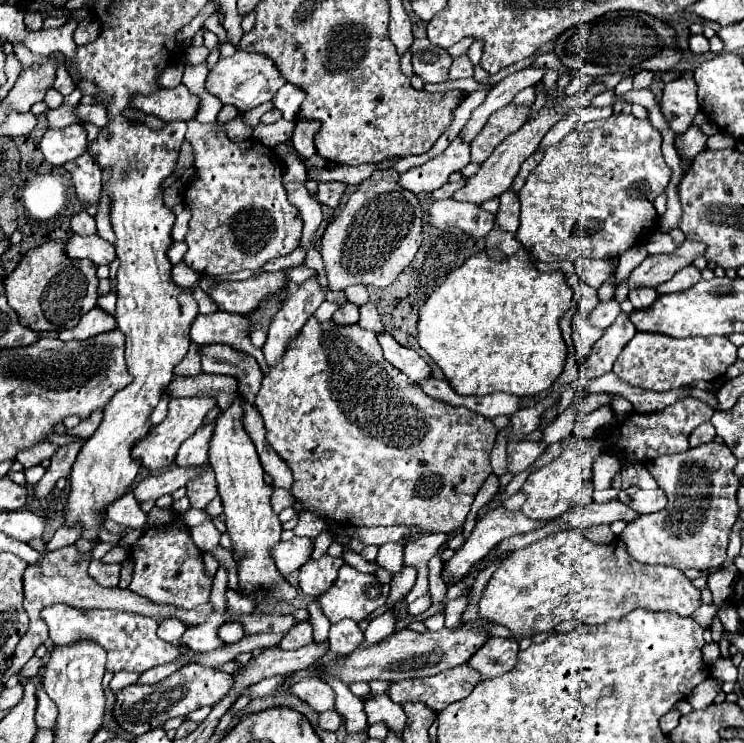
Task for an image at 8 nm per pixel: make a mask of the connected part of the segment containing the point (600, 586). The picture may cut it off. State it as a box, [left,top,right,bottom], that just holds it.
[480,529,700,637]

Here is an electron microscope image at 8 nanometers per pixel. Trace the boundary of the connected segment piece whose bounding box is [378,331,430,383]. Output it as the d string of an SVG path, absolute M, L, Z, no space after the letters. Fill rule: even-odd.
M378 333L378 343L384 351L384 359L404 375L408 375L414 383L430 377L430 367L426 365L426 361L416 351L402 347L390 333Z

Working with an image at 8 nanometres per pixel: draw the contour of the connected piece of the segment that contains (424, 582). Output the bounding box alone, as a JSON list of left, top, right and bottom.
[404,533,448,607]

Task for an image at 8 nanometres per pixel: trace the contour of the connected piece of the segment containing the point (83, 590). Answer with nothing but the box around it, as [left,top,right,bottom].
[2,547,212,685]

